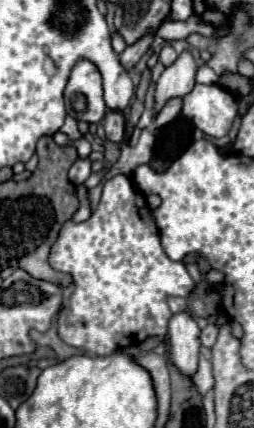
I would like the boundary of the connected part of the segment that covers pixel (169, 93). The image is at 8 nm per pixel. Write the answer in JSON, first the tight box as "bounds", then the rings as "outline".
{"bounds":[153,51,195,113],"outline":[[[183,51],[175,63],[165,67],[157,81],[155,89],[155,109],[153,113],[159,113],[159,109],[171,99],[171,97],[185,97],[195,87],[195,57],[189,51]]]}

